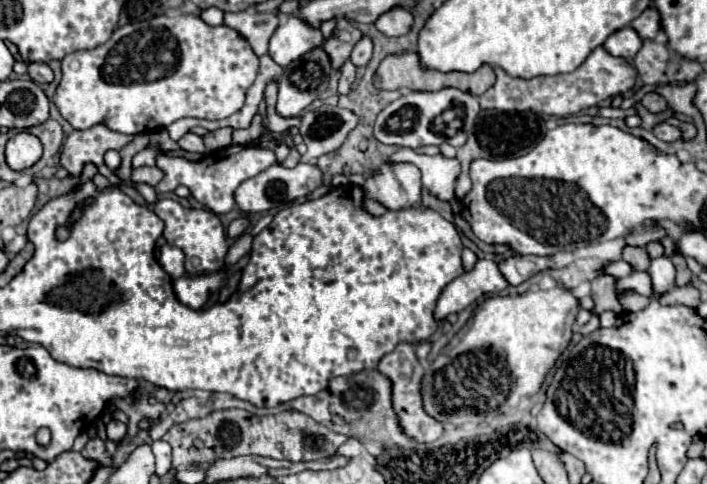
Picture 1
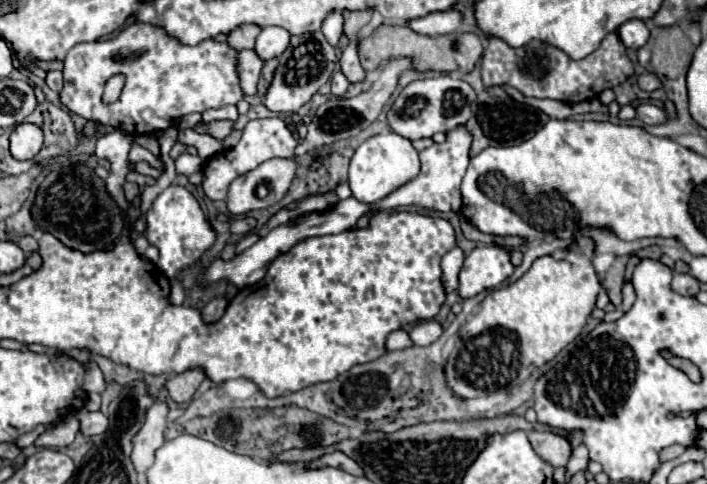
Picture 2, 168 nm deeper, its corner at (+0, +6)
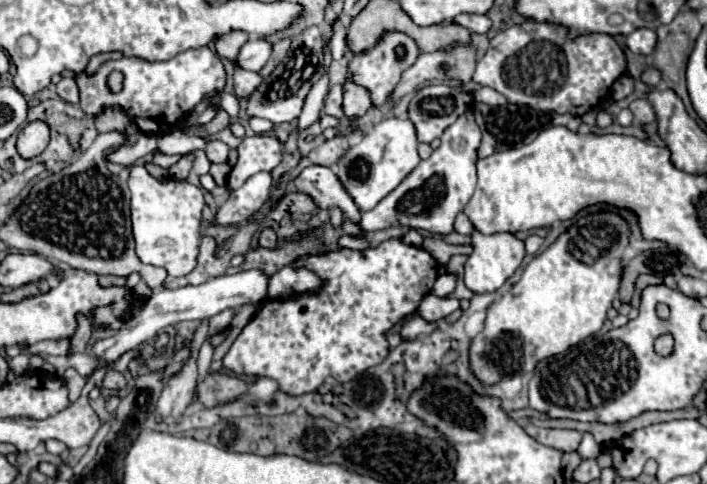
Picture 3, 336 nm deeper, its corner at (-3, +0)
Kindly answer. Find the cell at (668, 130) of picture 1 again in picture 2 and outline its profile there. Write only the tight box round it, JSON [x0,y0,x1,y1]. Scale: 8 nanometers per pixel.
[637,104,667,124]

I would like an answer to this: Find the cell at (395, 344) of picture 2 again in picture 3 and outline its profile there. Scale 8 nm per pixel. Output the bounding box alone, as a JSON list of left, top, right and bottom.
[400,316,444,338]

